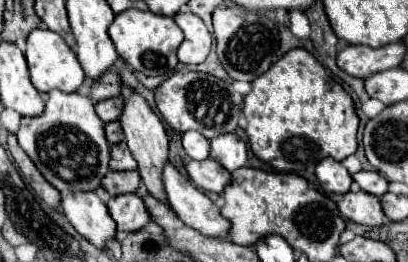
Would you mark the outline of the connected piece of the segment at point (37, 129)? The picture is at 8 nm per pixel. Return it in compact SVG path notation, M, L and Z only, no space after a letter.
M51 91L43 115L21 119L17 139L39 173L59 193L95 191L101 187L101 179L109 171L111 153L103 131L103 121L95 113L93 99L87 95Z

